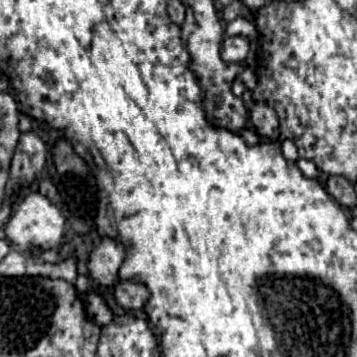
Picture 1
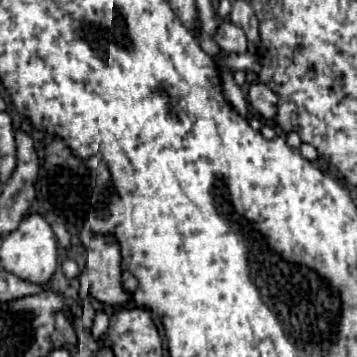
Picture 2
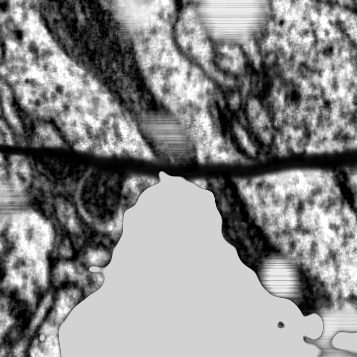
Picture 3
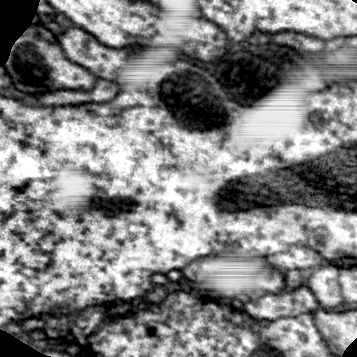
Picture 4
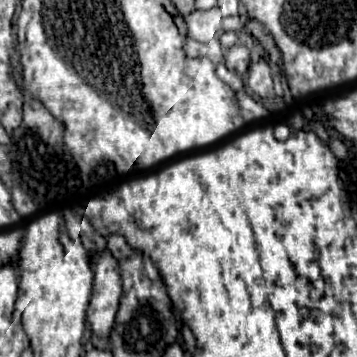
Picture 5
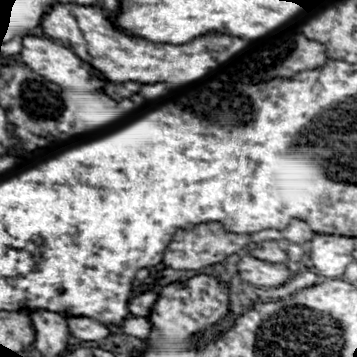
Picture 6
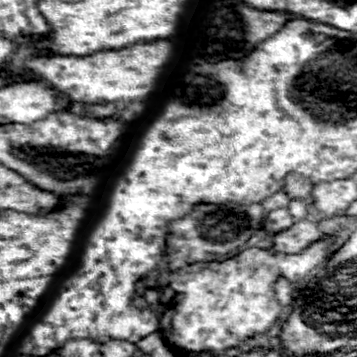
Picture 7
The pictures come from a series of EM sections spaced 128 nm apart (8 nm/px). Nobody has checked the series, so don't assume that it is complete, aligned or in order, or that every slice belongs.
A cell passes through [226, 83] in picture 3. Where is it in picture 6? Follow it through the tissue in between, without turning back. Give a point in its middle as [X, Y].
[297, 232]

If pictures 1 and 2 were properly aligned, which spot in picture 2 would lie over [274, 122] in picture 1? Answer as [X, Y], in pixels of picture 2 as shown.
[274, 110]

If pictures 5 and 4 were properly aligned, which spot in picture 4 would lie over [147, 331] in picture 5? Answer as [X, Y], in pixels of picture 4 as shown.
[33, 69]

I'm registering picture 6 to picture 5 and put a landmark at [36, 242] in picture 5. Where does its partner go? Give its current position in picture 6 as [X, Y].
[167, 49]

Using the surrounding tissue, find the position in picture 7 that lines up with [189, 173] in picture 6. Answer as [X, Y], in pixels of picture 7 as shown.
[175, 169]

